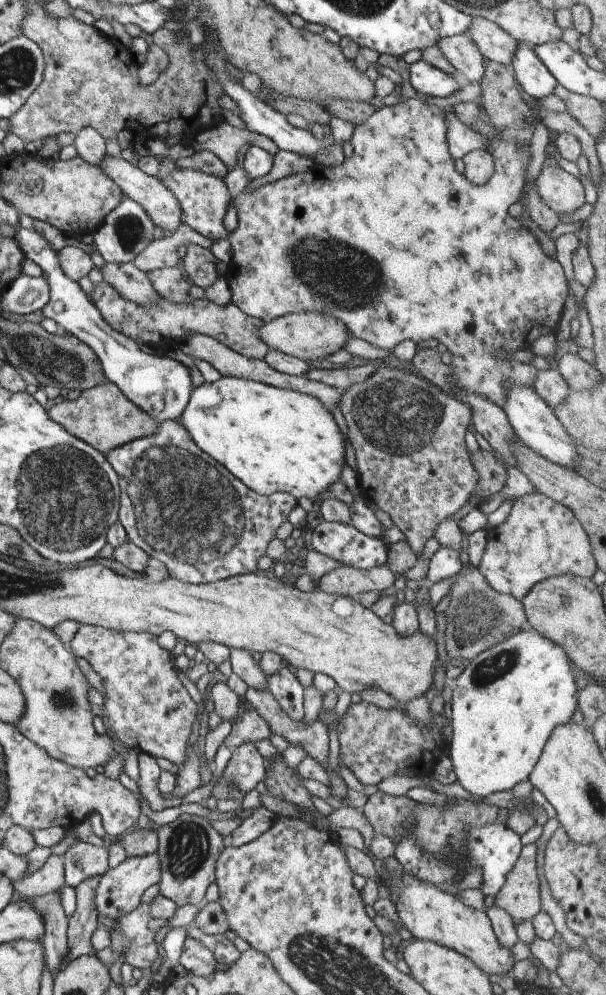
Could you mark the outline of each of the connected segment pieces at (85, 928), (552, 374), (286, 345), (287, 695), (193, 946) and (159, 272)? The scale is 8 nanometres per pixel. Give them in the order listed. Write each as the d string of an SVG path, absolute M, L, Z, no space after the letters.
M100 875L89 876L74 886L76 898L75 910L68 918L66 928L67 954L65 962L80 956L93 956L95 950L91 948L90 936L97 930L97 910L95 910L95 888L99 884Z
M554 366L547 370L536 370L533 389L537 396L547 403L553 411L569 394L568 384L561 378L561 375Z
M291 313L263 323L259 328L259 338L269 350L289 354L305 362L325 360L331 353L341 350L351 334L345 324L333 316L322 313Z
M287 667L279 668L275 674L267 676L266 690L279 704L279 708L289 718L302 720L303 718L303 689L295 675Z
M185 937L178 963L191 974L207 978L215 974L217 960L200 940Z
M165 267L153 270L153 272L146 272L146 276L159 297L165 298L173 304L192 301L188 294L191 287L176 267Z

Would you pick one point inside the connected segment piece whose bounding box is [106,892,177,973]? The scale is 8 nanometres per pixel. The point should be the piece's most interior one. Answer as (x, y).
(134, 939)

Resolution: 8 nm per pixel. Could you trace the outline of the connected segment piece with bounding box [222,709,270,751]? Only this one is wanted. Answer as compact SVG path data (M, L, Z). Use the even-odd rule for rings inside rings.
M255 709L247 710L233 721L229 734L224 738L222 744L232 751L233 748L241 746L245 742L254 744L259 740L268 738L269 734L267 722L257 714L257 711Z

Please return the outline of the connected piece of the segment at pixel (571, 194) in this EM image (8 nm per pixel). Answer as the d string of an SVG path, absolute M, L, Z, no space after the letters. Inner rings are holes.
M556 164L541 168L535 180L535 192L541 202L559 216L575 212L585 204L583 185L579 178Z

